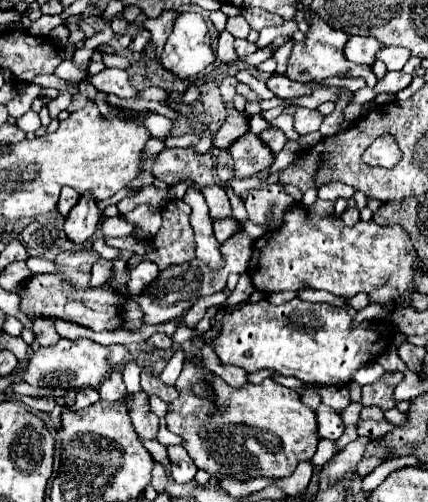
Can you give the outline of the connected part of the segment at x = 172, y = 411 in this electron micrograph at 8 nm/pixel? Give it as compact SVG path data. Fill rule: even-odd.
M184 362L174 386L178 398L168 404L168 430L184 438L182 446L188 450L192 462L212 478L286 478L300 462L314 456L318 444L318 438L314 436L314 430L318 428L316 414L300 402L296 390L284 388L270 378L262 384L248 382L240 388L232 388L222 378L208 374L194 362ZM196 382L210 384L212 396L196 396L192 390ZM212 408L214 412L210 412Z

